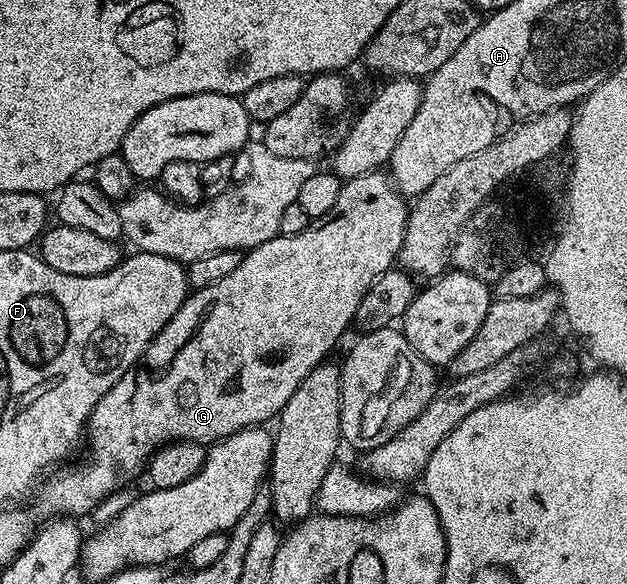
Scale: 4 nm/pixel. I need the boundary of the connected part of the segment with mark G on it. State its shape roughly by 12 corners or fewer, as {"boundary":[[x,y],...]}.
{"boundary":[[387,173],[192,290],[41,519],[273,421],[400,256]]}

